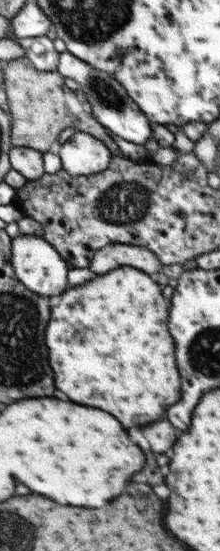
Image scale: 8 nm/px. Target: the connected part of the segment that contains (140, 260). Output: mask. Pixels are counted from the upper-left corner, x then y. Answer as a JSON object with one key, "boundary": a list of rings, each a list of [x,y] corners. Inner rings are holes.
{"boundary":[[[107,244],[95,250],[89,264],[89,271],[103,275],[119,266],[129,266],[155,275],[161,271],[161,262],[151,250],[133,244]]]}

